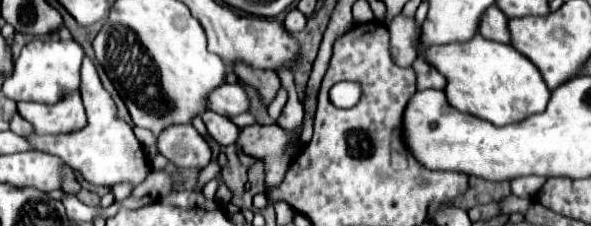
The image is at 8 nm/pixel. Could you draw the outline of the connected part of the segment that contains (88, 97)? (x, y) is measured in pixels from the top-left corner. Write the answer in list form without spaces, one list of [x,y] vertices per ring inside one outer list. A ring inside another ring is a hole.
[[[84,58],[80,75],[79,91],[88,116],[88,124],[82,130],[70,134],[34,134],[34,148],[60,156],[72,170],[80,172],[86,182],[96,186],[112,188],[122,182],[128,182],[132,186],[142,184],[146,176],[152,172],[144,148],[136,140],[132,128],[122,118],[118,118],[116,104],[110,98],[110,94],[104,90],[96,66],[92,64],[90,58]]]

